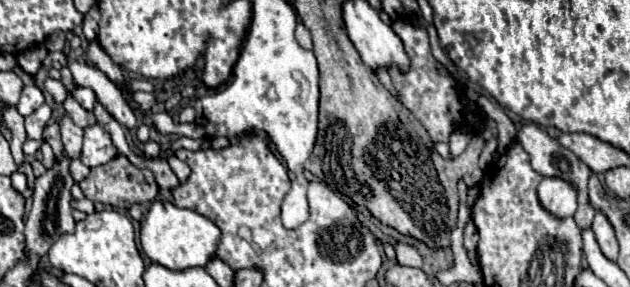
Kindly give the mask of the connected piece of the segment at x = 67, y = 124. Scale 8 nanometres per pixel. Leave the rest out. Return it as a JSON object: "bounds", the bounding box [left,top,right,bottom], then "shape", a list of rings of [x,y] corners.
{"bounds":[58,116,84,158],"shape":[[[62,116],[58,122],[60,122],[62,142],[64,142],[66,154],[68,154],[70,158],[78,158],[78,156],[80,156],[80,150],[82,150],[82,136],[84,136],[84,130],[78,128],[68,116]]]}

